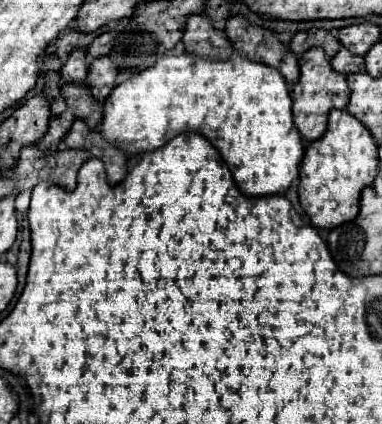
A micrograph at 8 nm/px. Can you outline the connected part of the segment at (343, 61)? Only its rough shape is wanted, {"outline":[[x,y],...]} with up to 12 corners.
{"outline":[[343,48],[331,58],[333,70],[365,72],[363,56]]}

